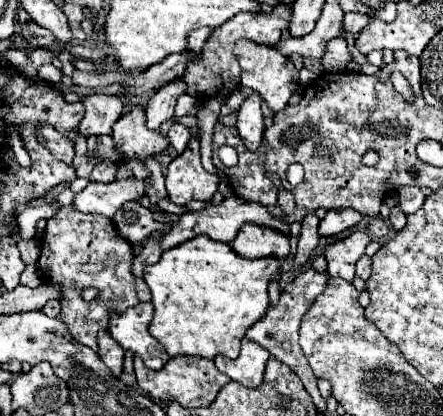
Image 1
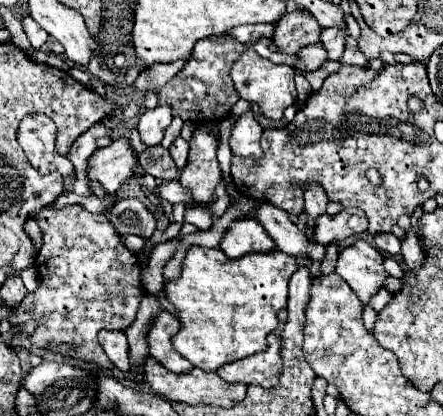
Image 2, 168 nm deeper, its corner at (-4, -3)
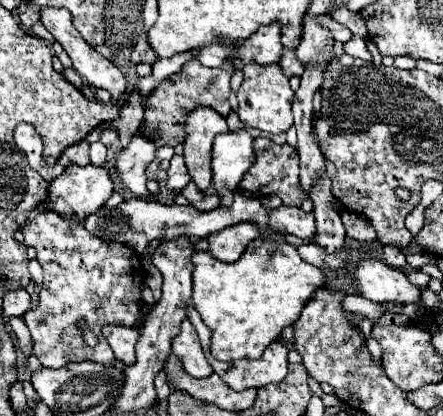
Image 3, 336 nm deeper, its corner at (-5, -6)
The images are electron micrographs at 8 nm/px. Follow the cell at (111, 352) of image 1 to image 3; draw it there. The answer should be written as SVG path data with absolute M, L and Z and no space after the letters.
M106 325L102 329L108 345L112 347L114 355L118 361L122 361L124 365L134 365L136 357L134 357L134 347L138 341L140 331L134 327L118 327L118 325Z

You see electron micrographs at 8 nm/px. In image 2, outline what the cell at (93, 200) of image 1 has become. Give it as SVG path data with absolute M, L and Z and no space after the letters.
M171 180L171 182L165 182L161 184L157 190L153 190L155 194L159 194L163 200L167 200L169 204L177 204L177 202L183 202L183 204L197 204L193 200L193 196L189 196L189 190L183 188L179 184L179 180Z

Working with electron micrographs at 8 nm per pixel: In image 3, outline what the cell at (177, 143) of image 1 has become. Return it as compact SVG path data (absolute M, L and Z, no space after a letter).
M174 155L172 161L170 161L166 185L168 185L170 189L174 189L174 191L180 191L180 189L184 189L188 183L190 183L190 175L188 175L184 157L182 157L182 155Z

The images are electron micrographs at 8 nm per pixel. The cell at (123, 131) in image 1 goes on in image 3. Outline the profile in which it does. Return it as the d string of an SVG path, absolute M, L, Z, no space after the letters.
M70 165L66 167L66 171L54 179L50 183L50 199L48 199L48 207L58 211L60 215L66 217L76 217L76 219L86 219L90 213L98 211L100 207L104 207L104 203L110 199L110 195L114 193L116 185L114 185L114 177L112 177L112 169L106 165Z

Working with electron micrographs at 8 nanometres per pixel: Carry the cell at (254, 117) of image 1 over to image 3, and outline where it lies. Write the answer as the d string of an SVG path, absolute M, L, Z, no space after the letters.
M228 131L214 139L212 147L212 185L216 193L222 187L234 191L242 179L242 175L256 161L256 153L252 149L254 137L248 131Z

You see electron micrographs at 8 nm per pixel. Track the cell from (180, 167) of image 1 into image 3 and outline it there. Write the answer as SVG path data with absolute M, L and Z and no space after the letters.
M200 107L190 113L186 123L184 159L198 191L206 191L212 185L212 141L218 133L226 131L226 119L216 111Z

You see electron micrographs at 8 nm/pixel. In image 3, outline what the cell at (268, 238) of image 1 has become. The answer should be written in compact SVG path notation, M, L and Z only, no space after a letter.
M238 223L234 227L226 227L226 231L218 231L218 235L210 235L210 255L220 261L234 263L240 259L250 241L260 237L260 229L256 223Z

